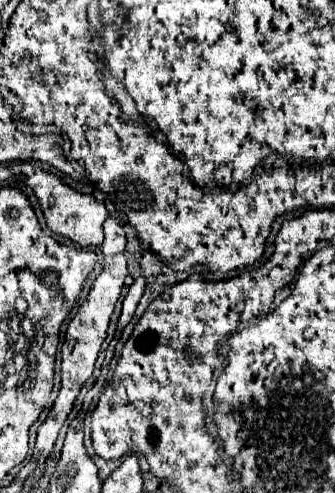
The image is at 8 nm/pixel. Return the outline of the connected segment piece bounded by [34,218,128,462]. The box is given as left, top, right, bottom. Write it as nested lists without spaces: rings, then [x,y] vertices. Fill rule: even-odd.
[[[108,218],[104,222],[104,234],[106,234],[106,240],[102,244],[102,252],[104,252],[104,268],[102,272],[96,276],[94,284],[92,284],[92,290],[86,298],[86,302],[80,304],[76,316],[70,320],[68,324],[68,330],[66,330],[66,340],[62,344],[62,388],[60,388],[60,394],[52,406],[52,410],[48,412],[48,418],[46,422],[38,428],[38,438],[36,438],[36,448],[34,448],[34,454],[38,456],[38,462],[44,462],[46,456],[50,456],[52,452],[52,446],[57,441],[57,437],[66,420],[66,416],[70,414],[72,406],[74,406],[74,400],[82,388],[82,384],[92,376],[94,372],[94,362],[98,358],[98,352],[100,352],[100,346],[102,342],[106,340],[108,336],[108,324],[110,324],[110,316],[114,312],[114,306],[120,298],[120,292],[122,292],[122,286],[124,286],[124,278],[126,278],[126,256],[124,256],[124,248],[126,248],[126,234],[124,234],[124,228]]]

